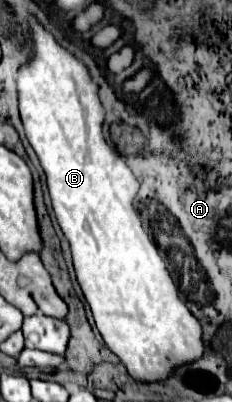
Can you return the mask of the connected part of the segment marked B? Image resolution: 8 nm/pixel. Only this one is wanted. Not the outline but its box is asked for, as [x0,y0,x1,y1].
[17,17,203,383]

